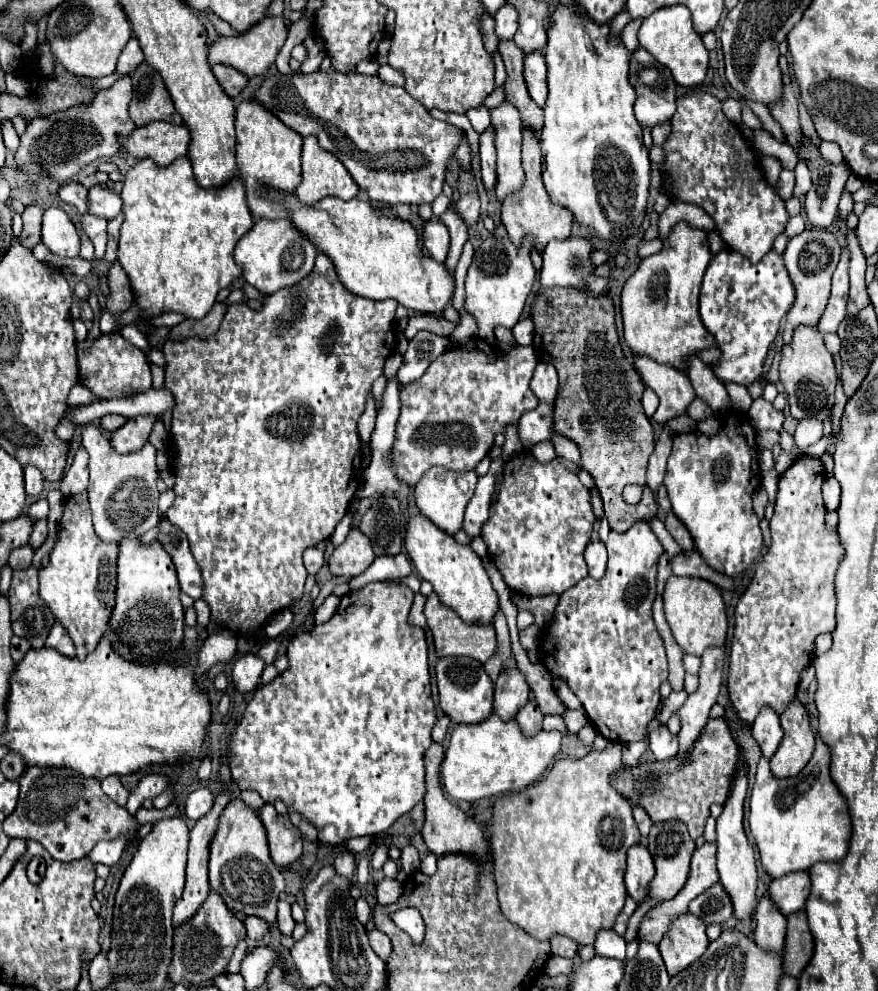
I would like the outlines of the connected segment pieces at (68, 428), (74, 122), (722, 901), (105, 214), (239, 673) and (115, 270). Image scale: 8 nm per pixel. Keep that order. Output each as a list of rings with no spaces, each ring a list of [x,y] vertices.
[[[62,418],[62,422],[56,428],[56,436],[60,440],[72,440],[72,436],[74,436],[74,424],[70,424],[66,418]]]
[[[120,76],[112,88],[96,92],[94,100],[86,108],[76,104],[66,112],[54,112],[54,116],[40,116],[28,122],[26,132],[20,136],[20,146],[14,152],[16,160],[16,182],[22,188],[30,188],[40,178],[52,178],[60,184],[72,180],[86,164],[114,156],[120,150],[118,136],[130,134],[134,124],[128,116],[128,104],[132,98],[132,78]]]
[[[716,882],[690,902],[690,912],[706,924],[722,924],[728,918],[732,918],[732,904],[728,894]]]
[[[92,186],[88,190],[88,212],[92,216],[102,216],[106,220],[114,218],[122,210],[122,200],[114,190]]]
[[[254,654],[240,656],[232,670],[232,682],[238,692],[252,692],[260,684],[260,674],[264,670],[264,662]]]
[[[114,262],[108,272],[108,296],[106,296],[106,308],[110,312],[126,312],[132,306],[132,292],[130,282],[124,270]]]

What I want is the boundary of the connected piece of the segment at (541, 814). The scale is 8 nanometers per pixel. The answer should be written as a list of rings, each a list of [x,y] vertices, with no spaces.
[[[608,742],[606,750],[600,752],[600,750],[592,750],[588,752],[584,758],[580,760],[570,760],[570,758],[562,758],[562,760],[556,760],[554,766],[550,768],[548,776],[544,780],[540,780],[538,784],[532,784],[528,786],[526,790],[518,792],[518,794],[512,794],[512,796],[502,796],[496,800],[494,804],[494,810],[492,810],[492,818],[486,822],[488,826],[488,850],[492,850],[492,862],[494,862],[494,880],[496,880],[496,886],[498,886],[498,902],[500,902],[500,908],[502,908],[502,914],[518,924],[520,928],[524,928],[524,932],[528,932],[530,936],[534,936],[536,940],[548,940],[550,936],[554,934],[560,934],[560,936],[568,936],[570,940],[574,940],[576,944],[592,944],[594,942],[594,936],[598,930],[602,928],[612,928],[614,922],[616,922],[616,916],[620,914],[622,906],[624,906],[624,900],[626,900],[626,886],[624,886],[624,870],[626,870],[626,852],[630,846],[638,844],[640,840],[640,832],[638,832],[638,826],[634,822],[634,816],[632,816],[632,806],[630,802],[610,784],[612,776],[618,774],[622,762],[620,762],[620,750],[622,750],[622,744],[614,744],[614,742]]]

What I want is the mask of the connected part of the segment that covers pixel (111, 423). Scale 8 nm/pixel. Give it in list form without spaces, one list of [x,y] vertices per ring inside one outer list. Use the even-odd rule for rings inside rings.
[[[110,414],[110,416],[102,416],[100,424],[102,424],[102,428],[104,428],[104,430],[108,430],[108,432],[114,432],[114,430],[122,428],[122,424],[126,424],[126,420],[128,420],[128,418],[124,418],[124,416]]]

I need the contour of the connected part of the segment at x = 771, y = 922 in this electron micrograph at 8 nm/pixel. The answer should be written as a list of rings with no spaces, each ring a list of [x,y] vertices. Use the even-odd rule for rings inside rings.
[[[766,896],[760,898],[754,918],[756,918],[754,942],[758,942],[762,950],[780,954],[780,950],[784,948],[786,918],[778,912],[778,908]]]

